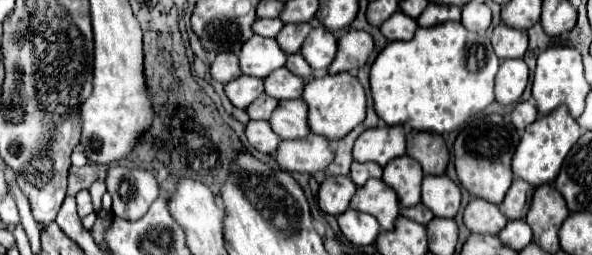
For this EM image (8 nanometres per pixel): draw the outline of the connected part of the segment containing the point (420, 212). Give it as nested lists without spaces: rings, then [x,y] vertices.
[[[419,203],[419,205],[415,205],[415,207],[403,207],[403,209],[401,209],[401,215],[407,217],[407,219],[417,221],[417,223],[421,223],[421,225],[427,225],[427,223],[435,217],[433,211],[427,209],[423,203]]]

